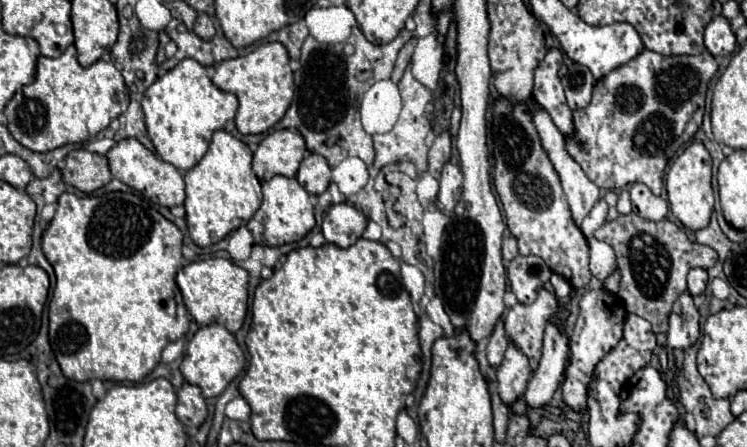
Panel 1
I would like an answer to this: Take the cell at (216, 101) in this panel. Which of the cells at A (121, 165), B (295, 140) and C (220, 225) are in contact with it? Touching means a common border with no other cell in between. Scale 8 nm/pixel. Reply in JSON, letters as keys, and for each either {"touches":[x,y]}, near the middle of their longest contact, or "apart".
{"A":{"touches":[168,162]},"B":"apart","C":{"touches":[206,150]}}

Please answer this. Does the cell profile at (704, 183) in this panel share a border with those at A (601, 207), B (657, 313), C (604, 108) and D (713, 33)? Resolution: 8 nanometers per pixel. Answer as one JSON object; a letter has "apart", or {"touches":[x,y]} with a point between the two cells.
{"A":"apart","B":{"touches":[680,225]},"C":{"touches":[669,164]},"D":"apart"}

